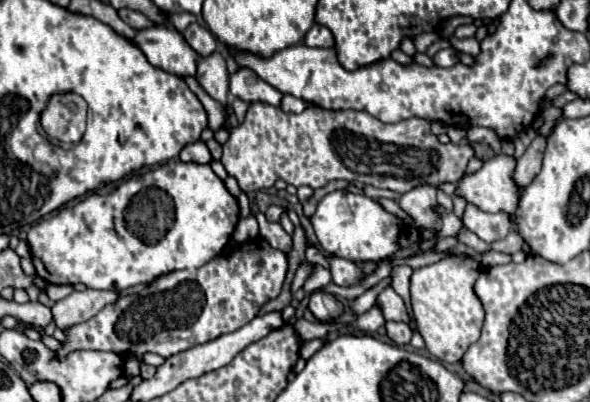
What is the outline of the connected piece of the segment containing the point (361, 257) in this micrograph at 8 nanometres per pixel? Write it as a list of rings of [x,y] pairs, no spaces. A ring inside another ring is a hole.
[[[331,191],[317,203],[317,211],[311,217],[311,223],[321,251],[355,263],[383,261],[399,249],[397,239],[401,219],[389,215],[377,201],[371,201],[371,197],[367,195],[351,191]]]

